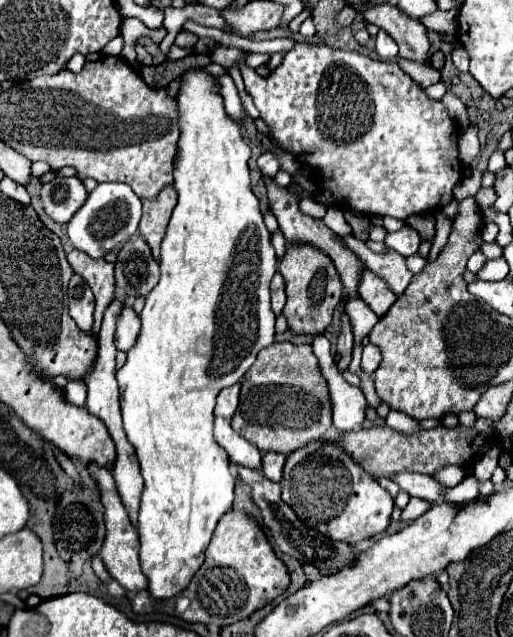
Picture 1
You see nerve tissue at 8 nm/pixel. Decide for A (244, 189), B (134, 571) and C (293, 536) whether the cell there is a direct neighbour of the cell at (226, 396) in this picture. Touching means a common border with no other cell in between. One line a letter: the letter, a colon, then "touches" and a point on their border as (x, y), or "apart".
A: touches (219, 392)
B: apart
C: apart

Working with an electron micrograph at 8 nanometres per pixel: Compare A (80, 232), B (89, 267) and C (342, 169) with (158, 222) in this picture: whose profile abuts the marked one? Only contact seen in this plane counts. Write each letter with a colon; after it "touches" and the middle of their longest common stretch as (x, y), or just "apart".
A: touches (140, 217)
B: apart
C: apart

